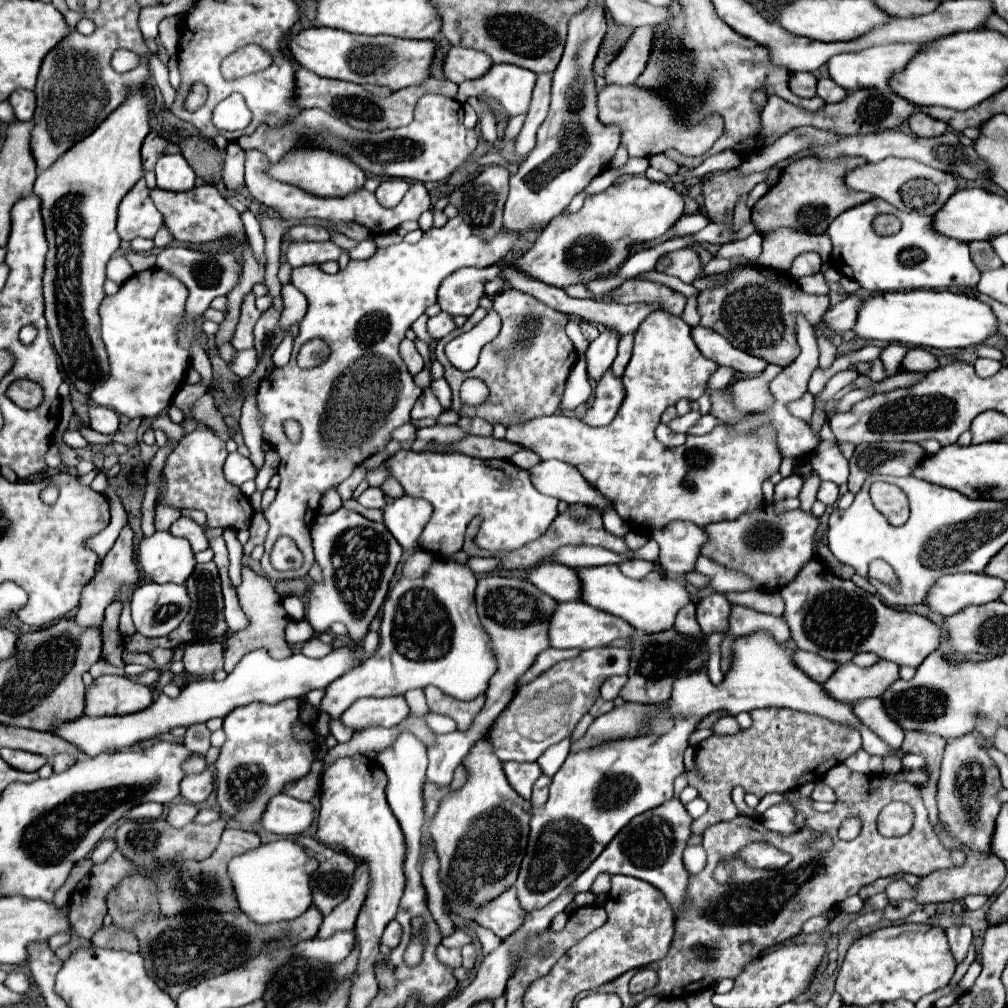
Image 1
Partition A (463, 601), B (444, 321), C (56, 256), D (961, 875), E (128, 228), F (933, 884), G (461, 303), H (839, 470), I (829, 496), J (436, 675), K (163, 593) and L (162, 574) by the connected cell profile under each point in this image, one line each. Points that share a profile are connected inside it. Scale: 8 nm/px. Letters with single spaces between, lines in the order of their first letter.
A J
B
C
D F
E
G
H
I
K
L

